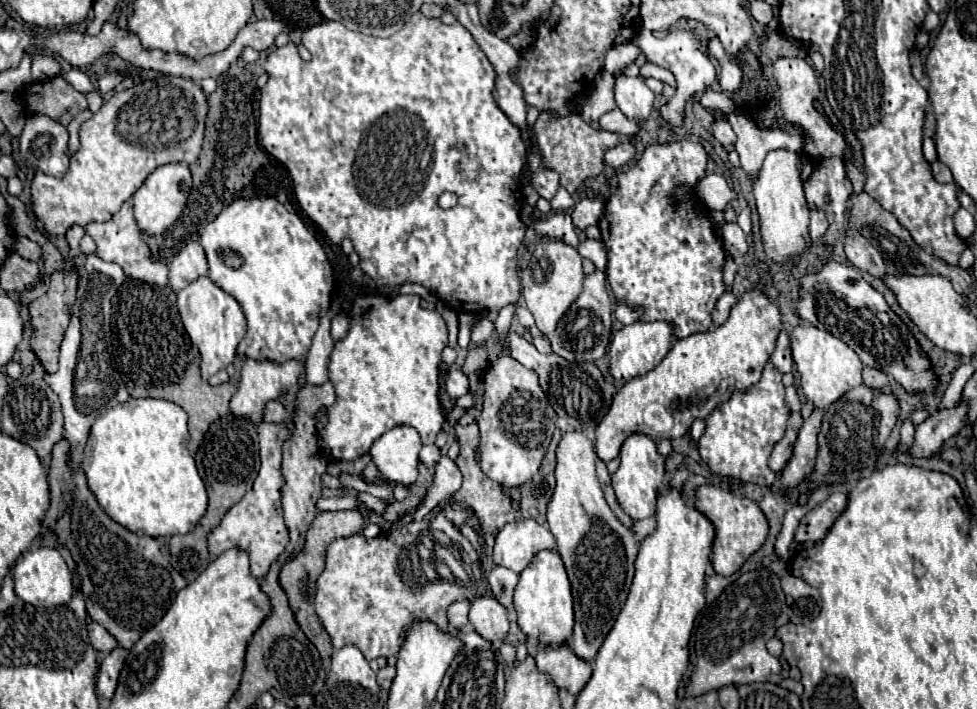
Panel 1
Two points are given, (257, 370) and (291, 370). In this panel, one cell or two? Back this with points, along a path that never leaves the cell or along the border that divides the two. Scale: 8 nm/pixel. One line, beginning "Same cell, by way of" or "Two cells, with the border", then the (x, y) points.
Same cell, by way of (276, 371)

